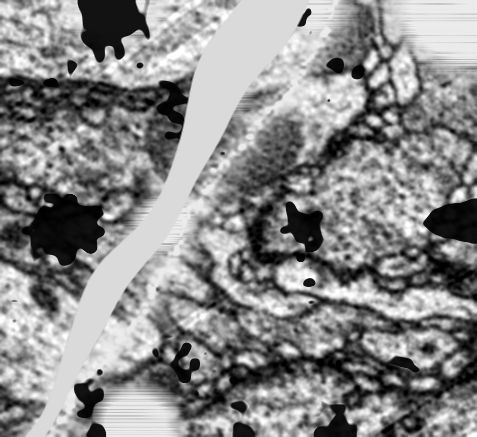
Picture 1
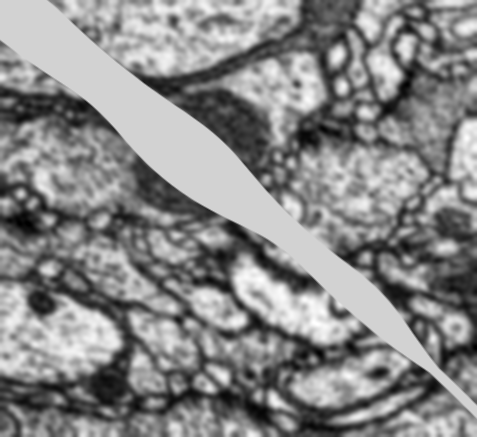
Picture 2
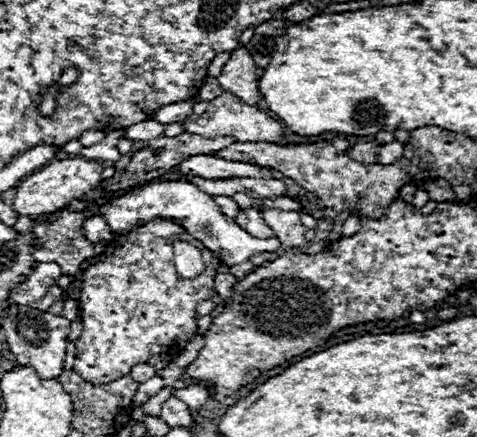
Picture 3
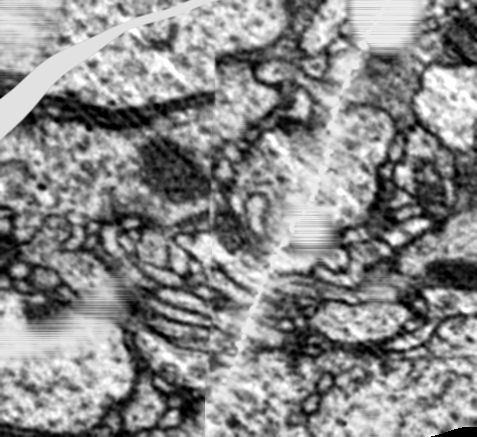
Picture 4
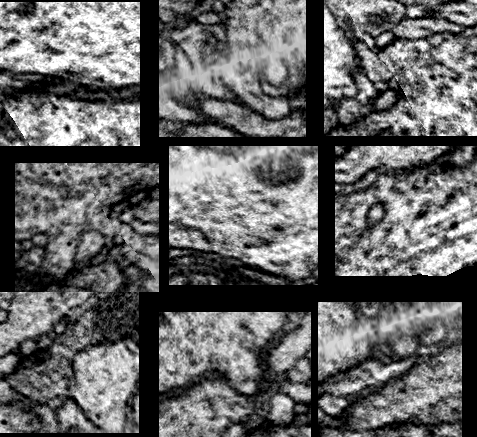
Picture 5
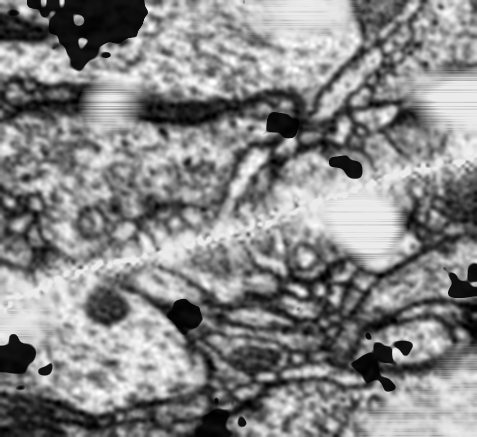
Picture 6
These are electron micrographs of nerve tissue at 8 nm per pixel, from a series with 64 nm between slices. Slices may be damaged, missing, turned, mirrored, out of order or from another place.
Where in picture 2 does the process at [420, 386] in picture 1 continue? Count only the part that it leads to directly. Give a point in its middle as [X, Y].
[392, 403]

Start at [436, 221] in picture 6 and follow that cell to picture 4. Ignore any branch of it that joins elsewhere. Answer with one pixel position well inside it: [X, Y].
[401, 214]

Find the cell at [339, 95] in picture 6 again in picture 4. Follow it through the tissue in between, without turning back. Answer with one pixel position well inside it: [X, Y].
[325, 28]

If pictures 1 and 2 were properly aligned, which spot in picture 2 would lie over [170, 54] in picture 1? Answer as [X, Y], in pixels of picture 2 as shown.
[188, 42]

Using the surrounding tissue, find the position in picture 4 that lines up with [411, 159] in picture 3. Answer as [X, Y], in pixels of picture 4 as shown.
[6, 256]

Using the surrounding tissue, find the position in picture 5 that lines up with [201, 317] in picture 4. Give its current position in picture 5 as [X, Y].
[213, 116]

